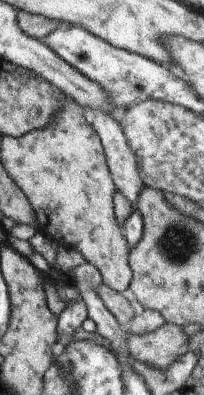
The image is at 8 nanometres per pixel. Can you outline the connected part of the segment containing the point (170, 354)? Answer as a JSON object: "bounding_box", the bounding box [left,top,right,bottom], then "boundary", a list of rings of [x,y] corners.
{"bounding_box":[126,322,188,370],"boundary":[[[165,322],[146,334],[130,334],[126,330],[126,348],[134,360],[166,370],[188,350],[188,336],[182,327]]]}

